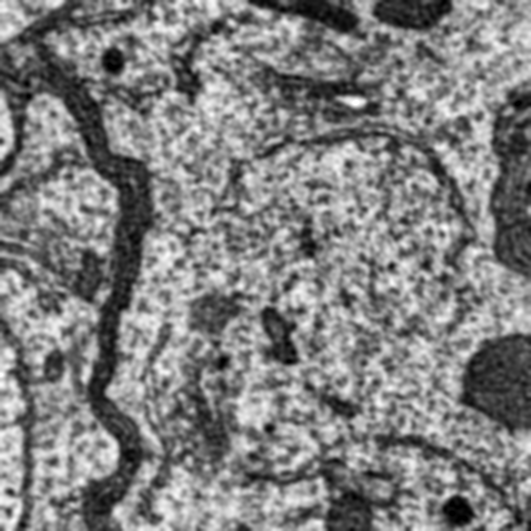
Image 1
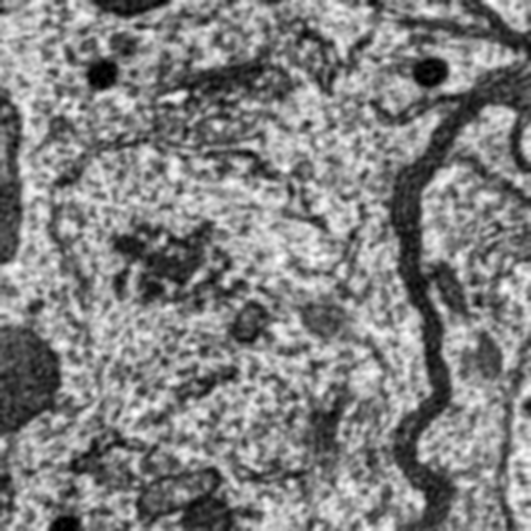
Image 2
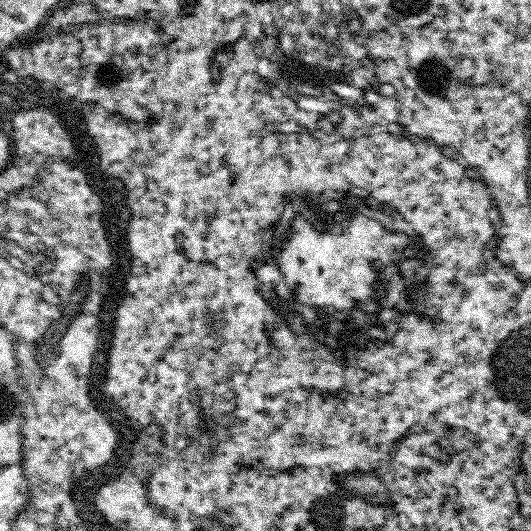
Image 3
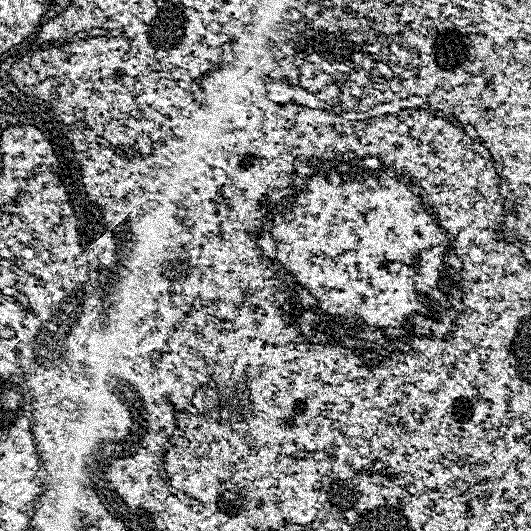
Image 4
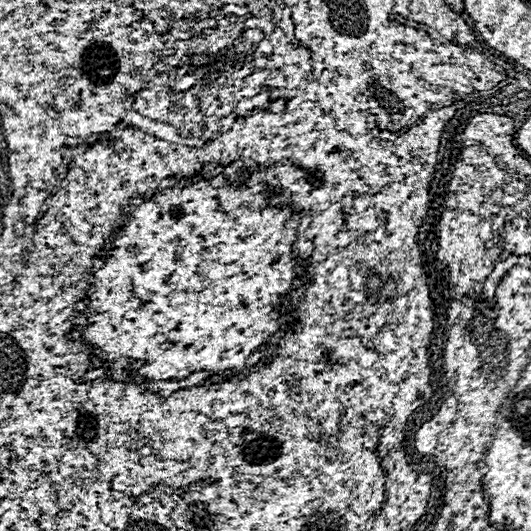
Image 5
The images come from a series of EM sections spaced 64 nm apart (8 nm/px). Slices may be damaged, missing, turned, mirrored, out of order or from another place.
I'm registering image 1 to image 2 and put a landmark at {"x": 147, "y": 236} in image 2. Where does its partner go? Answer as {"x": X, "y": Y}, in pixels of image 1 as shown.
{"x": 358, "y": 218}

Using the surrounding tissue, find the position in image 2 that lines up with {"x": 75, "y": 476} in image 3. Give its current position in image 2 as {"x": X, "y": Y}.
{"x": 453, "y": 473}

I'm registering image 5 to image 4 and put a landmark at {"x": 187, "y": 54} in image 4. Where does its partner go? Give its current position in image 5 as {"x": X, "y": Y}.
{"x": 329, "y": 33}

